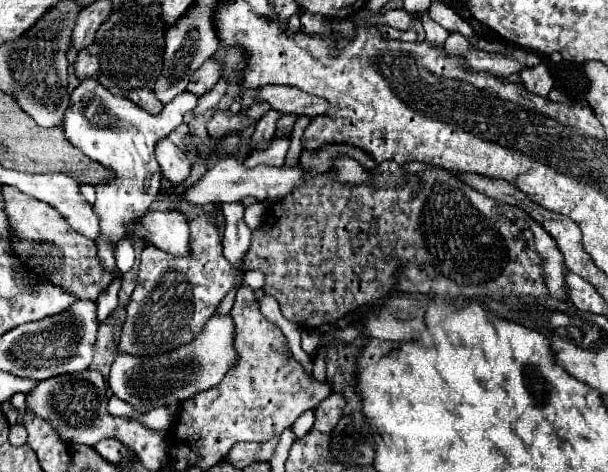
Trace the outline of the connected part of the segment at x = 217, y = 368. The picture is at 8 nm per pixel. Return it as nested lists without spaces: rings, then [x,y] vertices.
[[[215,314],[205,322],[205,328],[193,338],[193,342],[163,352],[157,356],[131,356],[117,354],[107,378],[109,388],[119,400],[125,400],[135,410],[151,410],[157,406],[165,406],[175,416],[183,404],[183,400],[191,400],[197,392],[205,392],[215,388],[225,372],[237,364],[237,352],[233,348],[233,320],[231,314]]]

